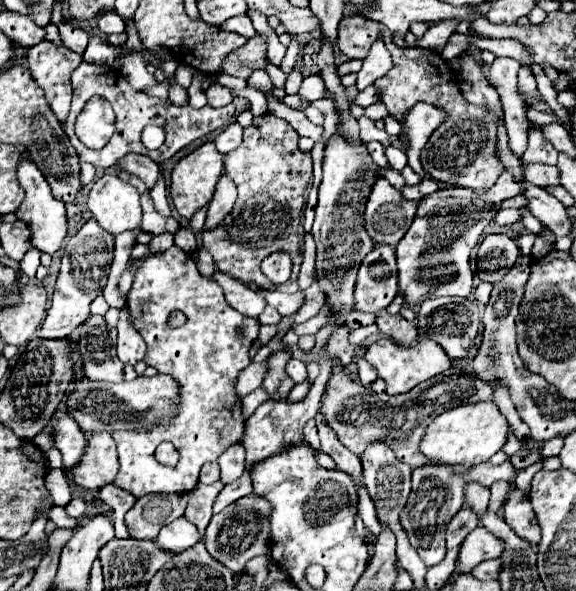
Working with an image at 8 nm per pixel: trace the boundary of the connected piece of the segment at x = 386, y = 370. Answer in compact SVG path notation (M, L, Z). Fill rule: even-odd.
M383 336L383 338L369 344L365 358L377 368L379 378L385 380L385 384L387 384L385 392L391 396L405 394L411 388L415 388L417 384L451 368L451 358L443 352L443 348L439 348L439 344L435 344L435 340L427 340L427 338L419 338L413 346L405 348L405 346L397 344L395 340L391 340L389 336Z

